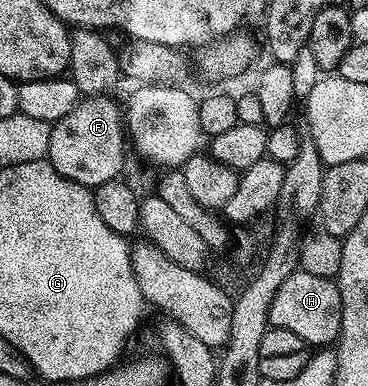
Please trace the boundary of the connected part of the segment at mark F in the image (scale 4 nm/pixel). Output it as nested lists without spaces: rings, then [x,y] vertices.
[[[110,95],[87,96],[80,99],[65,118],[55,121],[51,130],[48,157],[56,170],[62,176],[69,178],[78,184],[84,184],[86,188],[94,189],[101,182],[109,182],[120,175],[123,168],[123,144],[125,148],[125,112],[111,101]]]

